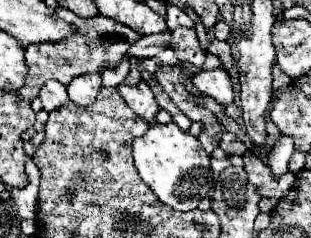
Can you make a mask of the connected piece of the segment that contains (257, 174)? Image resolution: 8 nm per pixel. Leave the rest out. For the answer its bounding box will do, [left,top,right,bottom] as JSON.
[245,155,295,199]

